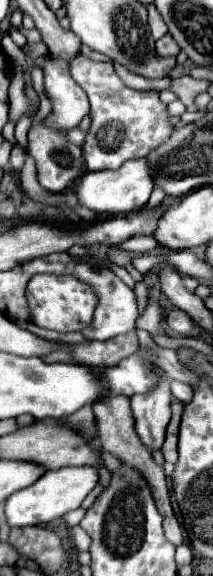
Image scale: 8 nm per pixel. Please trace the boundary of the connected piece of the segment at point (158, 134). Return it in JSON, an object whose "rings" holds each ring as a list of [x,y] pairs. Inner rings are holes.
{"rings":[[[76,56],[70,62],[72,78],[82,86],[82,90],[90,98],[90,114],[92,126],[84,142],[84,162],[86,168],[92,172],[98,170],[116,170],[130,158],[144,158],[152,148],[160,146],[168,140],[172,126],[168,122],[166,104],[158,100],[158,92],[136,92],[122,84],[116,76],[114,66],[110,60],[106,62],[92,62],[86,56]]]}

